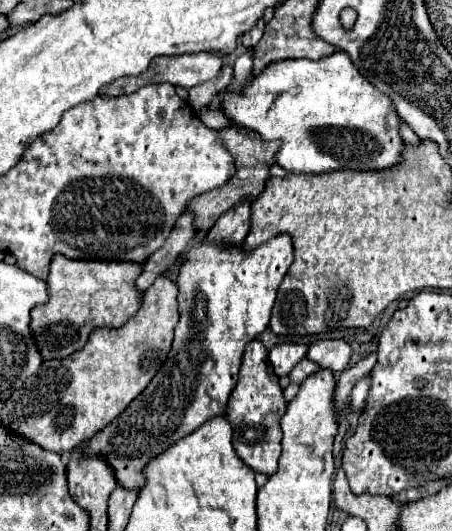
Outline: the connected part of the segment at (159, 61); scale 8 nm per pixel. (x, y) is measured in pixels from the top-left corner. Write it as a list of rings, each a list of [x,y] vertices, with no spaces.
[[[200,52],[200,54],[182,54],[182,56],[158,56],[154,60],[154,64],[146,70],[146,78],[140,76],[138,78],[122,78],[120,82],[128,84],[126,88],[118,88],[122,92],[132,92],[148,82],[170,82],[170,84],[180,84],[186,90],[208,82],[212,78],[216,78],[220,74],[222,68],[222,60],[216,54],[208,54],[208,52]]]

